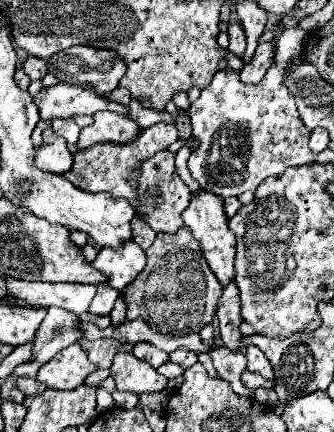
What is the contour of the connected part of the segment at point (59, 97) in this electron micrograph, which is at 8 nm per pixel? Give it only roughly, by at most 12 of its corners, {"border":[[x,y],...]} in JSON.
{"border":[[59,82],[33,100],[41,120],[111,110],[129,118],[129,106],[89,88]]}

